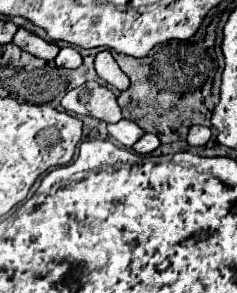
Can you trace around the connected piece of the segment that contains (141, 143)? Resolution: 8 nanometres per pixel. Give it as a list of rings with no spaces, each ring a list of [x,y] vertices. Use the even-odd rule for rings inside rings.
[[[144,134],[144,136],[142,136],[142,138],[132,146],[132,150],[138,152],[138,154],[148,154],[148,152],[156,150],[158,144],[160,144],[158,136],[154,136],[154,134]]]

